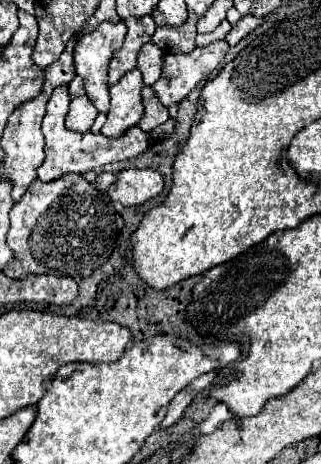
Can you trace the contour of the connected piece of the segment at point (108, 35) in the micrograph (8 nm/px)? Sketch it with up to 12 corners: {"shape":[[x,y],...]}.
{"shape":[[103,22],[75,46],[75,72],[99,112],[109,110],[107,66],[125,24]]}

